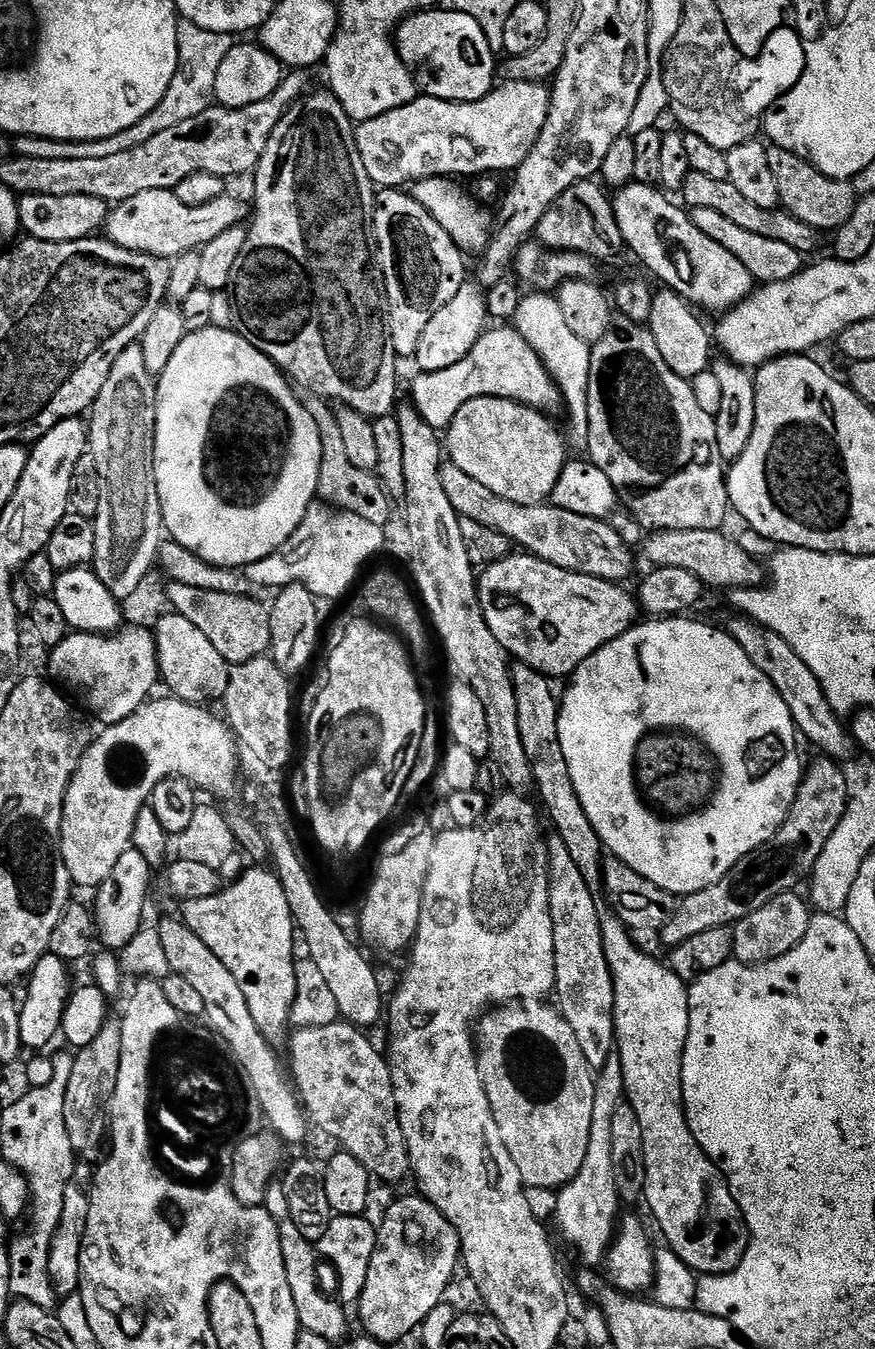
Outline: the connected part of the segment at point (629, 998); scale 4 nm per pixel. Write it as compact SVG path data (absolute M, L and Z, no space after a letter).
M604 906L600 908L600 929L602 930L602 950L606 954L606 962L608 963L608 968L612 971L612 981L614 982L614 1026L616 1027L616 1047L614 1052L622 1062L626 1103L632 1107L634 1114L638 1114L638 1122L642 1125L642 1146L644 1147L645 1158L643 1203L648 1203L648 1208L652 1211L653 1218L660 1223L660 1232L664 1235L663 1243L672 1249L672 1255L682 1258L682 1262L686 1262L686 1266L700 1276L725 1276L727 1272L733 1272L737 1268L746 1254L748 1249L748 1227L744 1225L744 1215L738 1210L738 1202L734 1202L734 1198L728 1189L728 1184L724 1181L723 1174L716 1169L716 1163L700 1149L688 1125L686 1103L684 1104L684 1076L686 1080L686 1057L684 1051L688 1045L688 1031L690 1030L689 985L682 978L678 978L678 974L674 974L667 963L660 961L659 964L654 957L647 956L632 941L634 939L633 933L625 928L623 922L616 917L611 907Z

